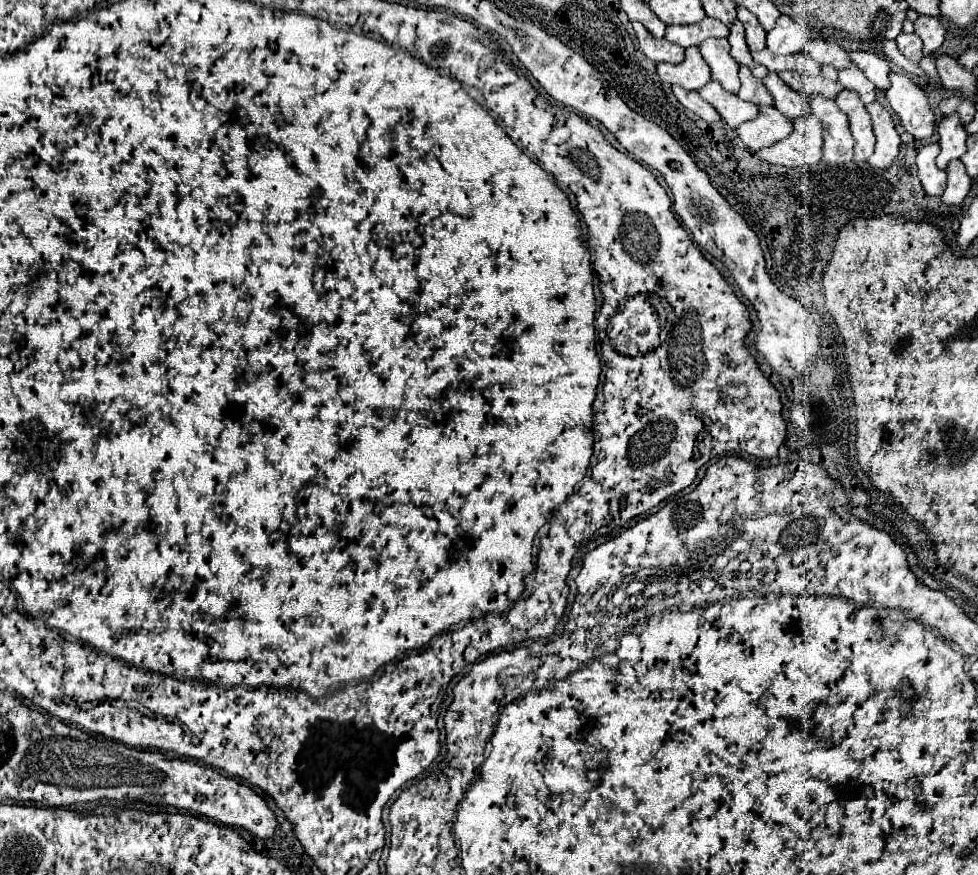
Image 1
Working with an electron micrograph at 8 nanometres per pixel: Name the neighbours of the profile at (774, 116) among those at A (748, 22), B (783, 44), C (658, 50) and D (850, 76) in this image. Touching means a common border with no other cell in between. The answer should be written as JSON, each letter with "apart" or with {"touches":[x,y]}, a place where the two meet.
{"A":"apart","B":"apart","C":"apart","D":"apart"}

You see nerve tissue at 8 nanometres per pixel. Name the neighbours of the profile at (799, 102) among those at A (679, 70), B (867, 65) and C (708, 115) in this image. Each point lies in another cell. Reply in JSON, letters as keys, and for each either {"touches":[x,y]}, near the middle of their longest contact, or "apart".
{"A":"apart","B":"apart","C":"apart"}

